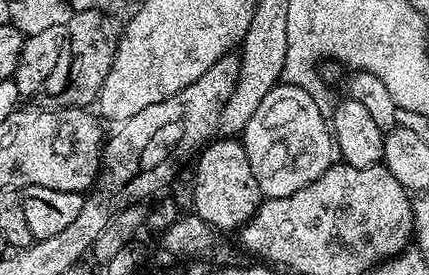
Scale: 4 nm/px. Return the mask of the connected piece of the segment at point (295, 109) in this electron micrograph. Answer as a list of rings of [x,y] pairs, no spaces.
[[[279,83],[264,96],[240,134],[263,198],[292,195],[300,191],[300,187],[308,187],[308,183],[320,179],[335,160],[336,146],[327,114],[322,114],[321,107],[314,100],[313,93],[295,85]]]

